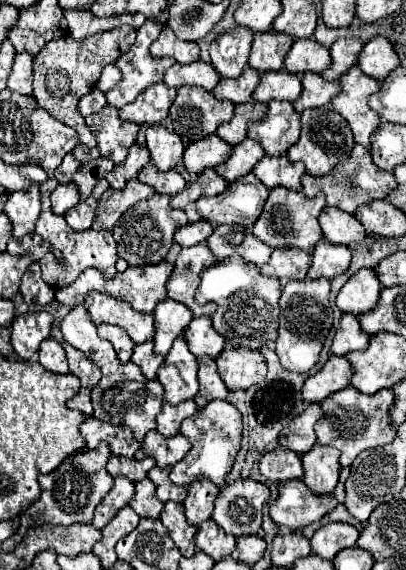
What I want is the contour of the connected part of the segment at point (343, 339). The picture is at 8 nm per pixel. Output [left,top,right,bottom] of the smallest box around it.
[331,313,369,357]

